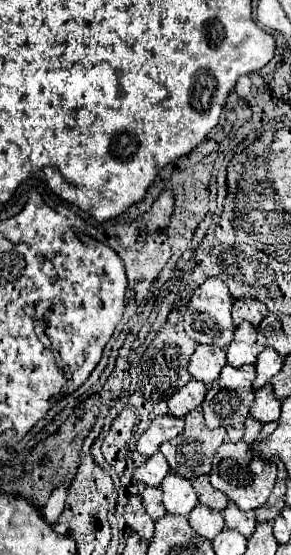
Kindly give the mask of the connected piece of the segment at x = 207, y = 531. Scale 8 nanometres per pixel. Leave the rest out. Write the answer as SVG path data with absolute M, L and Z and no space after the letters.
M196 505L196 509L192 509L192 513L188 515L188 521L194 533L206 539L214 539L224 529L222 513L208 509L204 505Z

